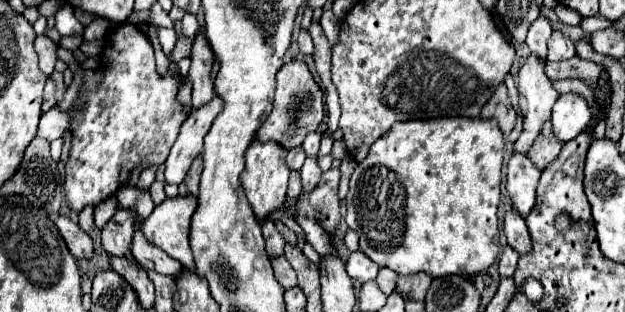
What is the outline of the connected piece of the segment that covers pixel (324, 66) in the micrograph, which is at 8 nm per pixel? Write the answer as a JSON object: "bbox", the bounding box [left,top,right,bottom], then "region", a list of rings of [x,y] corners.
{"bbox":[310,21,332,85],"region":[[[316,21],[310,25],[310,35],[312,35],[312,41],[314,41],[312,57],[314,57],[314,63],[316,63],[316,71],[322,77],[322,83],[328,85],[328,83],[332,83],[330,81],[330,43],[328,43],[320,23],[316,23]]]}

